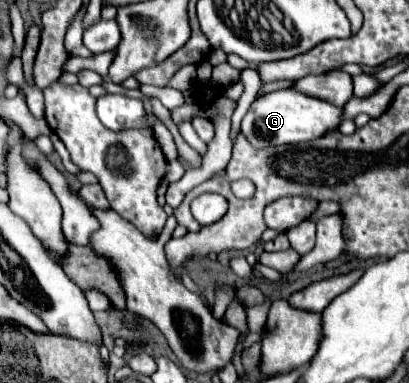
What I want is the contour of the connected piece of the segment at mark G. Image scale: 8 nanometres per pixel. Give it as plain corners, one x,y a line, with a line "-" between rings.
296,88
270,92
262,98
256,98
252,108
242,120
242,132
256,148
266,144
294,144
294,142
308,142
314,138
322,138
326,132
334,130
342,122
344,108
338,108
326,100
308,96

